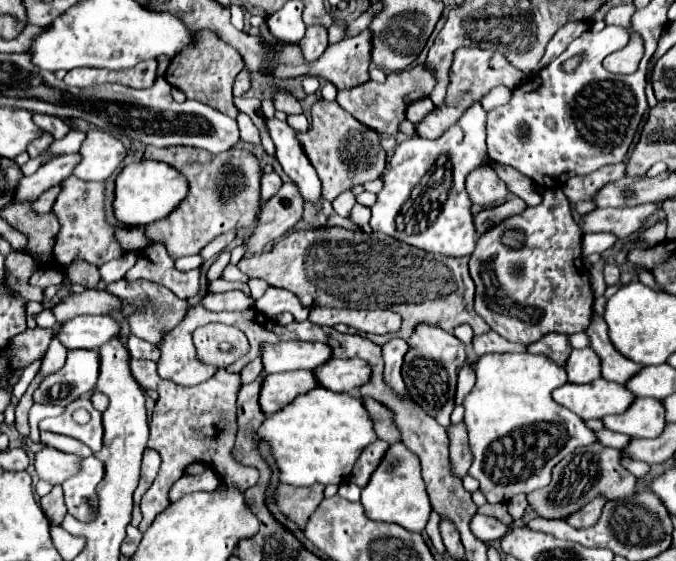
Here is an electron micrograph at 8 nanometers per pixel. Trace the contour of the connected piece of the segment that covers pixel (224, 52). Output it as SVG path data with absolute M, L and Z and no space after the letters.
M212 30L196 32L196 44L198 46L192 46L192 54L188 54L188 52L178 54L170 62L164 78L172 86L180 88L186 94L186 98L210 104L216 110L220 110L222 114L226 114L230 118L236 118L238 110L236 110L236 106L232 102L232 98L234 98L232 96L232 82L234 82L236 74L244 68L242 56L230 44L222 42Z

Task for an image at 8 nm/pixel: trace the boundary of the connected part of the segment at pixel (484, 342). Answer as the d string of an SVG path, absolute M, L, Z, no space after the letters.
M490 330L482 336L474 336L472 350L476 352L476 356L482 356L482 354L488 354L488 352L526 352L526 346L508 342L502 336L498 336L496 332Z

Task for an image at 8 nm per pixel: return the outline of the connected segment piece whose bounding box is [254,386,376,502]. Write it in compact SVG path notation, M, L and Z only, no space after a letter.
M314 388L278 414L268 416L258 428L254 440L266 442L280 470L280 482L290 486L312 486L312 484L340 484L338 494L351 501L360 500L361 488L354 483L342 483L352 472L352 466L364 446L376 440L368 412L362 400L354 394L336 394L326 388Z

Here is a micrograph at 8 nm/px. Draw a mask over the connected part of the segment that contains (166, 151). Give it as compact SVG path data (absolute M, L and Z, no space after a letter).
M146 146L144 160L158 160L158 162L172 164L172 168L182 172L182 176L186 176L186 180L188 180L188 194L182 200L182 204L178 204L178 208L174 208L174 212L170 212L170 216L146 226L148 242L162 242L174 260L188 256L188 254L198 254L208 242L212 242L216 236L220 236L232 228L238 230L242 226L250 226L260 212L260 166L258 166L258 160L254 158L254 154L250 154L248 150L232 148L230 152L216 156L216 154L208 154L206 150L200 150L200 148Z

